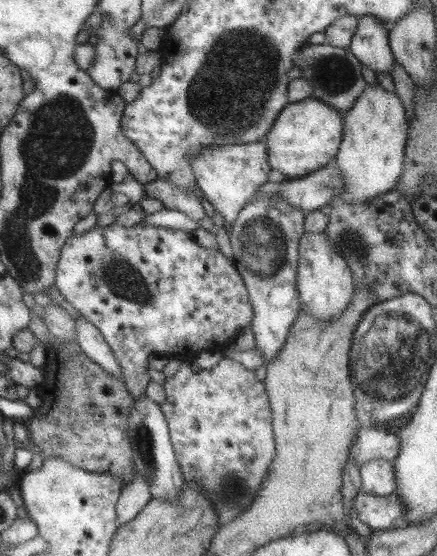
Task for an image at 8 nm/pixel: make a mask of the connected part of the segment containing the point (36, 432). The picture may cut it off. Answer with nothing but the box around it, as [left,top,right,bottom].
[26,336,137,485]

